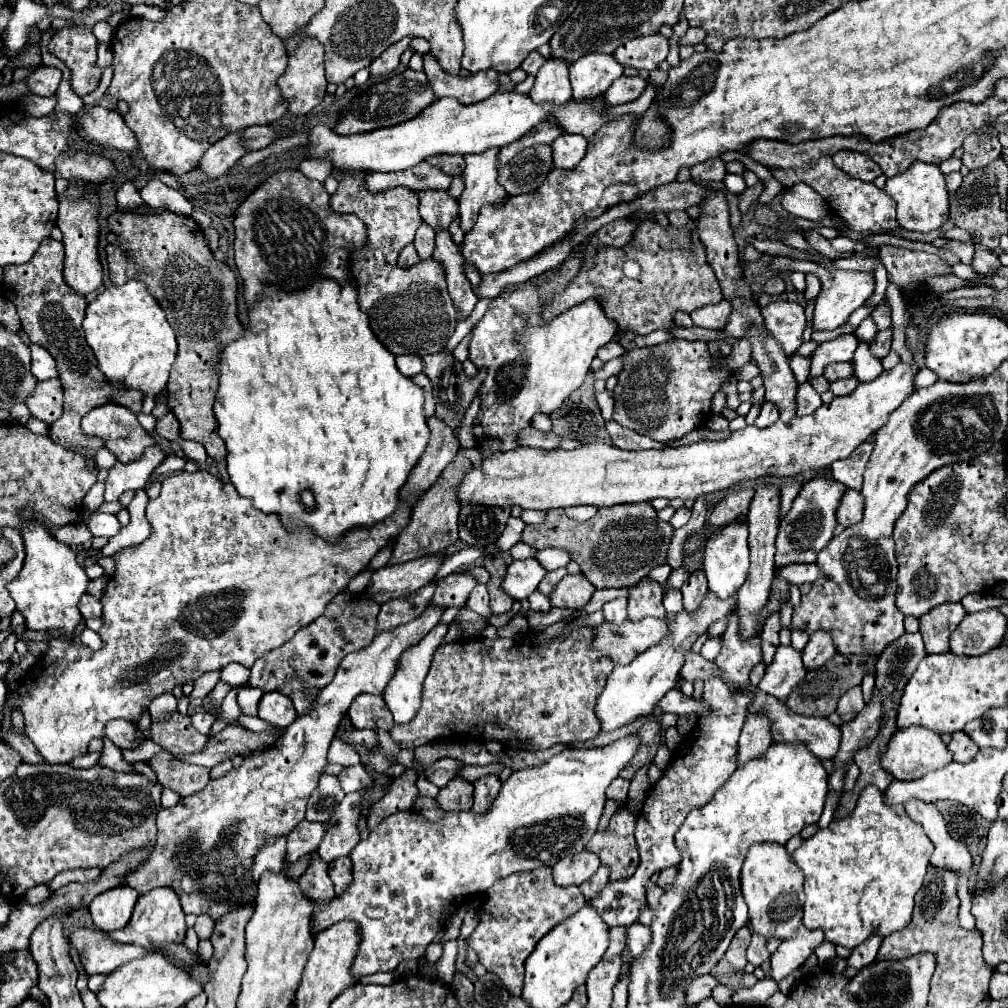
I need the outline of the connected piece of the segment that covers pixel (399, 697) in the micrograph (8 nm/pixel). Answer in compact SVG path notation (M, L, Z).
M437 624L421 642L417 642L413 648L409 648L409 652L405 652L405 656L401 656L401 668L395 672L393 682L389 682L389 686L383 692L383 698L385 698L387 706L389 706L395 722L405 724L405 722L409 722L417 714L417 708L421 706L421 686L423 686L423 680L427 676L433 652L443 642L443 636L447 634L447 628L449 628L447 624Z

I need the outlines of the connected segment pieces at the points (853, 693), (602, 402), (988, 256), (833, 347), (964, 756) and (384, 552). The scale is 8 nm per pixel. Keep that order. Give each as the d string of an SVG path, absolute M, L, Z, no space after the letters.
M855 686L855 688L847 690L847 692L841 696L837 712L841 714L843 722L849 722L849 720L853 720L853 716L857 716L857 712L861 712L863 706L865 706L865 702L863 702L861 686Z
M603 390L603 392L597 392L595 398L597 398L597 404L601 408L603 418L605 420L611 420L611 414L613 414L613 396L607 390Z
M977 248L975 250L975 256L971 260L971 266L977 274L985 274L985 272L993 272L993 268L999 268L999 258L993 250L987 250L987 248Z
M841 334L835 340L819 344L817 350L811 354L811 376L821 376L827 364L853 360L853 352L857 344L859 342L855 334Z
M953 732L949 742L949 750L953 752L953 762L971 762L977 754L977 744L965 732Z
M385 546L385 548L381 548L377 554L375 554L375 558L371 560L371 564L369 564L369 568L381 568L381 566L385 566L387 564L387 560L389 560L389 556L391 556L391 546Z

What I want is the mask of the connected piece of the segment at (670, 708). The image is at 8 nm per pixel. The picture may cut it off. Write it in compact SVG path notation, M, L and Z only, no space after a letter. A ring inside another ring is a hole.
M673 690L673 692L667 692L659 702L657 702L657 708L661 712L675 712L679 716L689 716L689 714L695 714L695 716L703 716L707 712L705 704L703 702L697 702L693 698L687 698L681 690Z

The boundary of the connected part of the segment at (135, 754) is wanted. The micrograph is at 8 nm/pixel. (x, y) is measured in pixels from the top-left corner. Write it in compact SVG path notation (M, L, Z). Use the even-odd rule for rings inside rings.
M145 740L141 746L133 748L133 750L123 750L123 758L129 762L129 764L135 764L135 762L149 762L153 756L161 754L163 748L151 740Z

